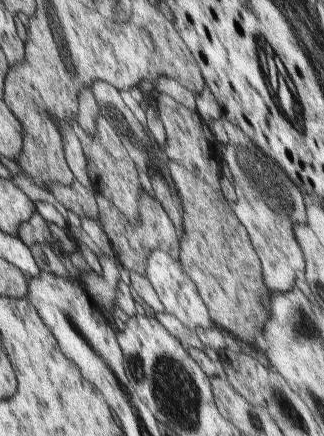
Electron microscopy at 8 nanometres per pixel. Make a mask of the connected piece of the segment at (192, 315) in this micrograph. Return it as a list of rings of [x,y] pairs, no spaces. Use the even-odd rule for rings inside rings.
[[[154,251],[150,257],[150,269],[146,276],[153,284],[166,312],[177,317],[188,329],[196,332],[200,328],[212,329],[215,326],[210,308],[206,305],[200,288],[188,275],[183,262],[175,255],[166,253],[166,251]]]

